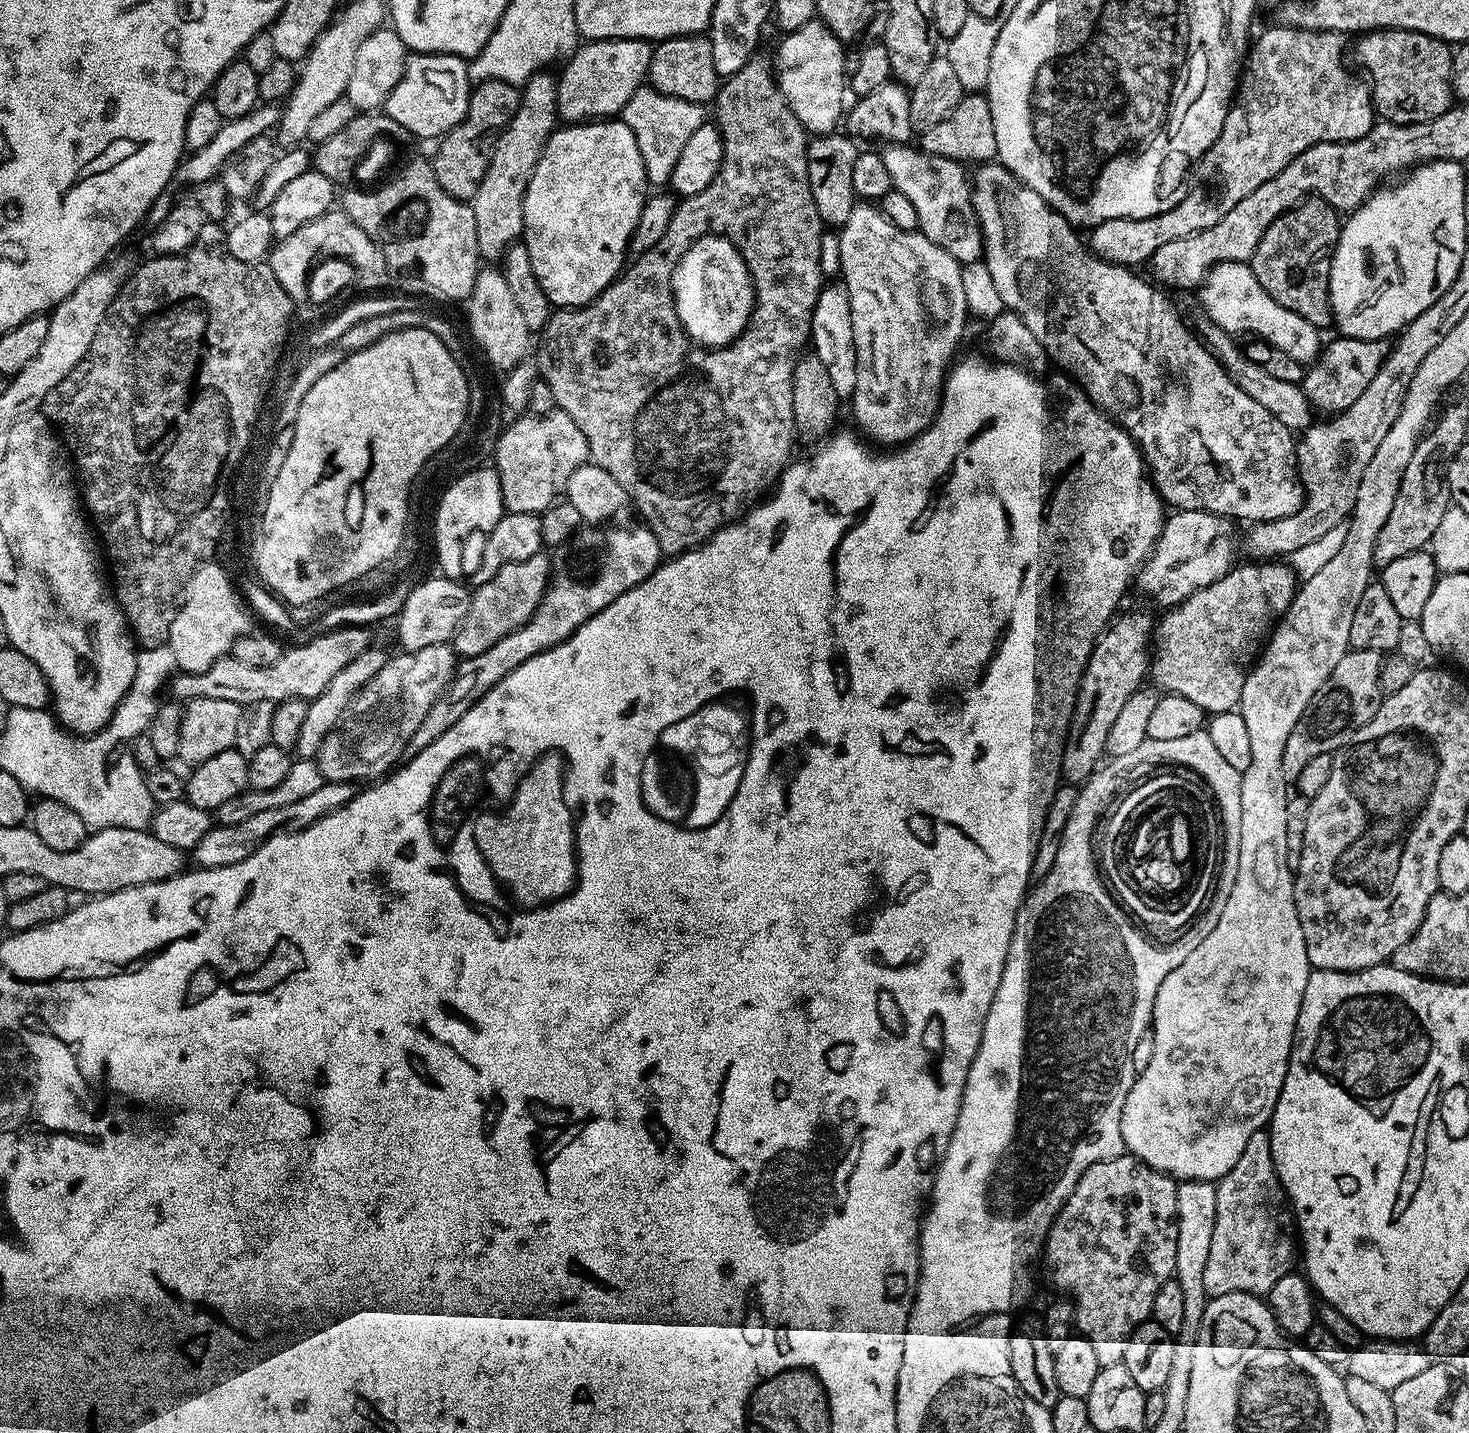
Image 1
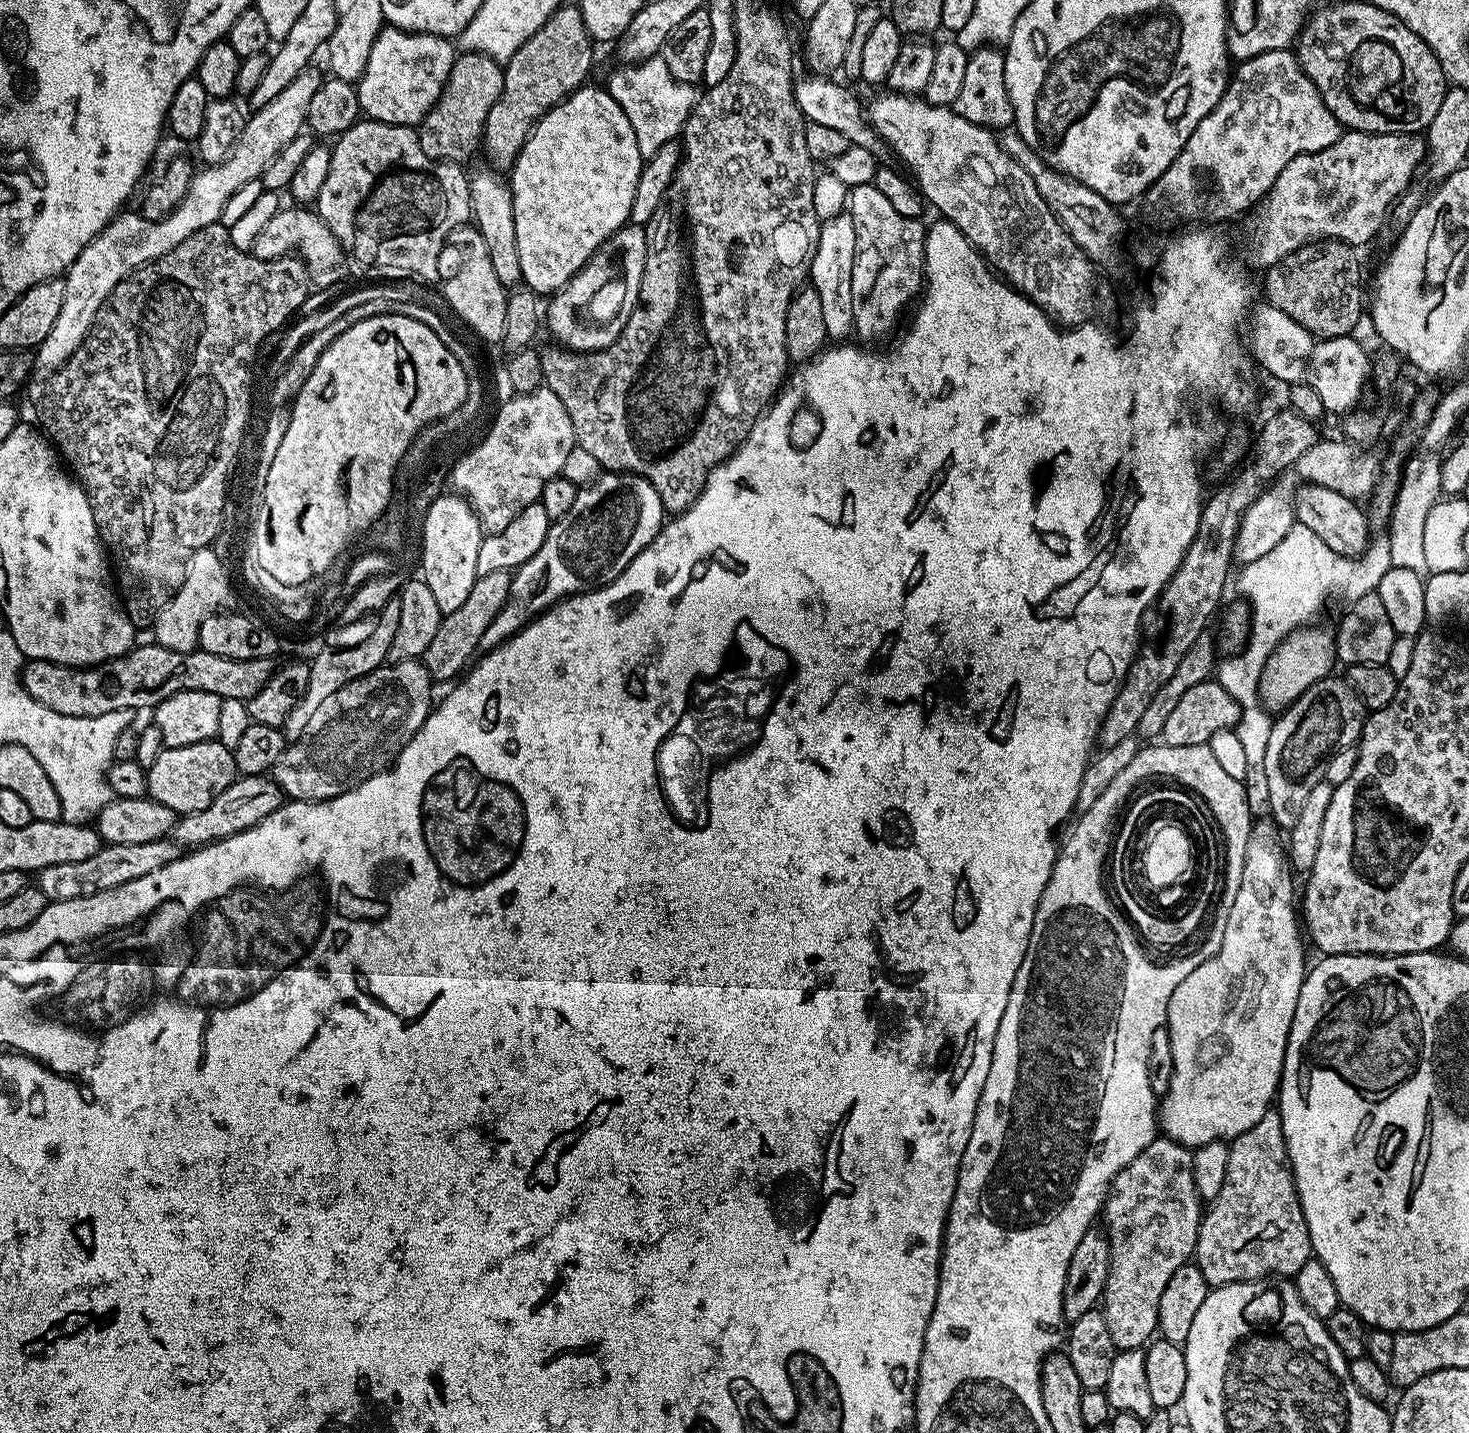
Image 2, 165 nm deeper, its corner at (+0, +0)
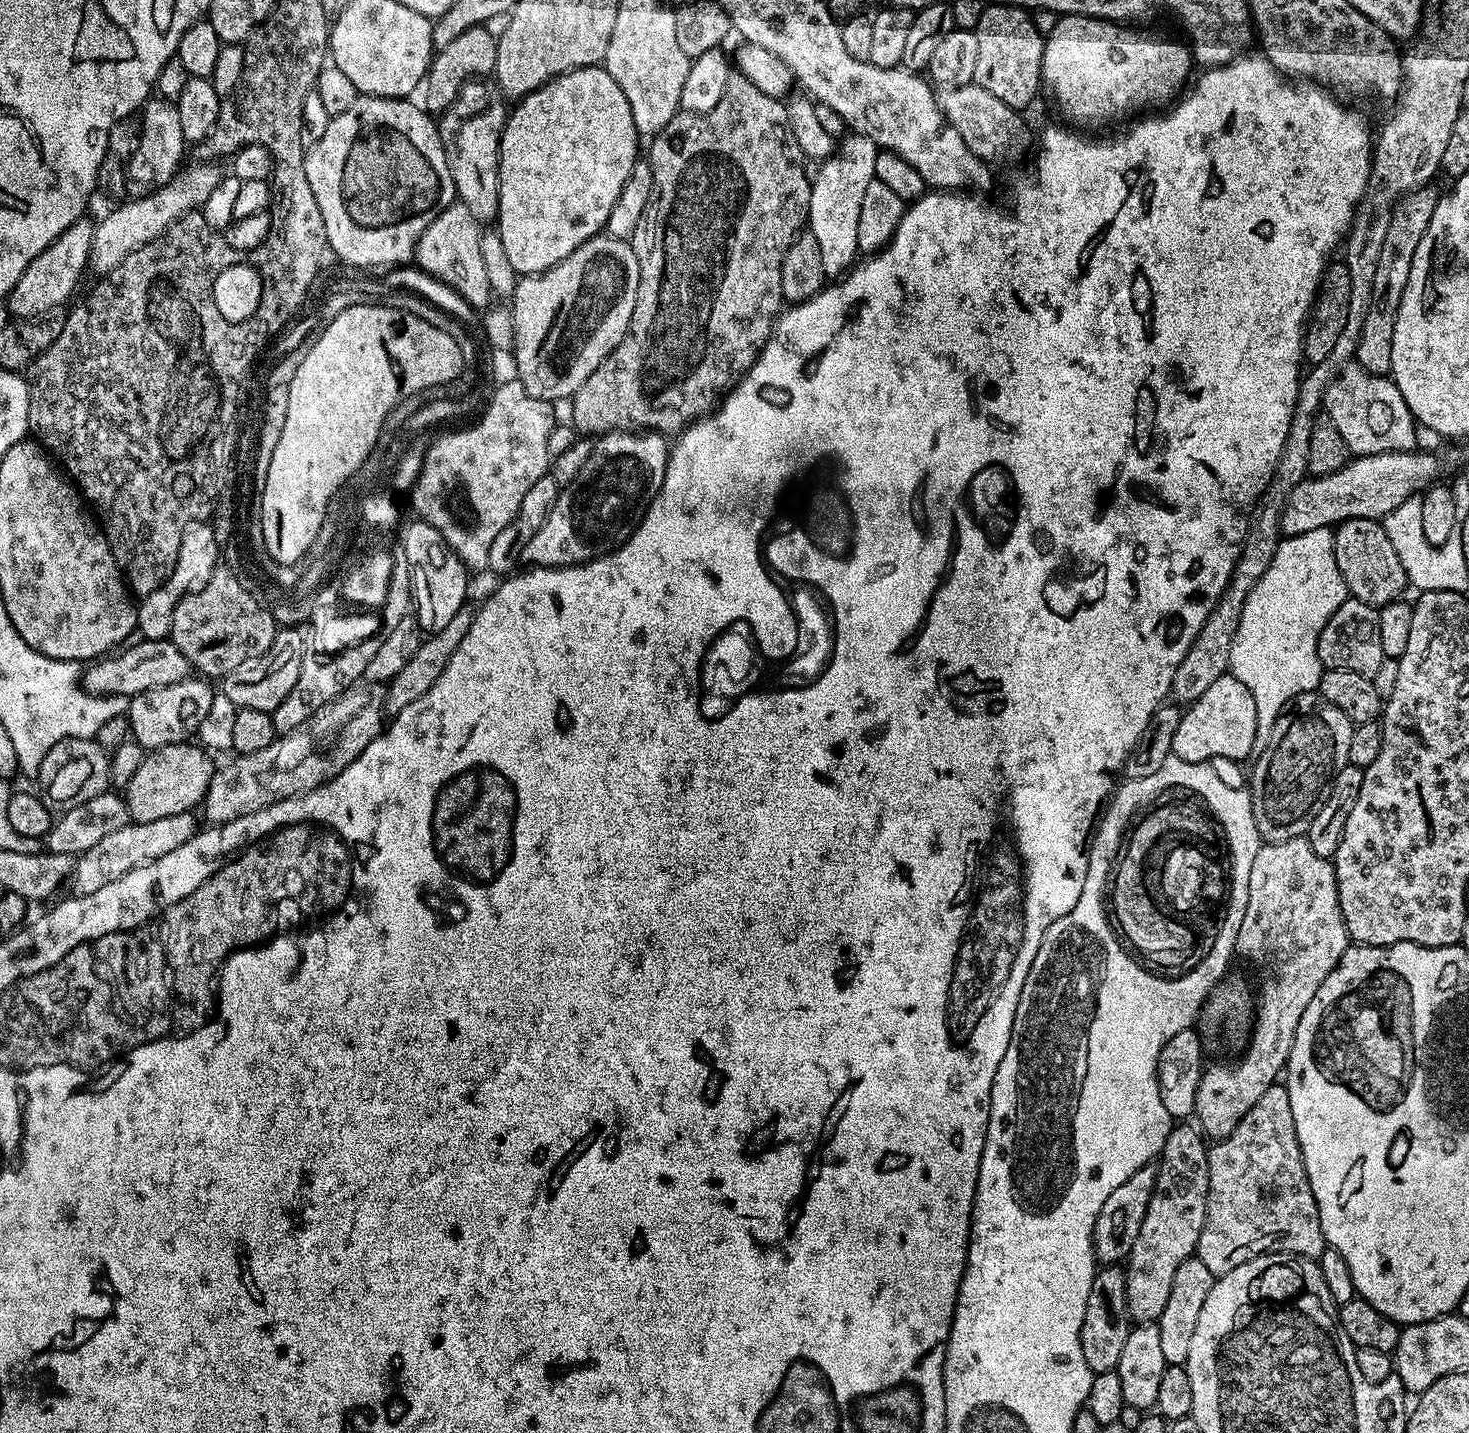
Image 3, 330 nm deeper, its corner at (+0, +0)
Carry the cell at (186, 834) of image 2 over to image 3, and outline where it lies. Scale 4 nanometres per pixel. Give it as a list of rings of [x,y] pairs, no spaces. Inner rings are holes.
[[[192,812],[170,814],[166,818],[158,818],[155,822],[130,822],[122,826],[122,830],[114,830],[114,834],[106,834],[98,846],[90,846],[90,850],[81,852],[74,864],[75,895],[94,894],[94,890],[102,890],[102,886],[110,886],[110,882],[118,882],[122,874],[130,874],[138,866],[146,866],[150,862],[158,862],[158,858],[166,858],[166,854],[178,850],[178,846],[186,846],[190,838],[196,835],[195,815]]]

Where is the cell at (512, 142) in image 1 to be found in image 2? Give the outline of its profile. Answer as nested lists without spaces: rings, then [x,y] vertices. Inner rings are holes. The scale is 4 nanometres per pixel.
[[[563,6],[553,14],[544,26],[526,42],[518,47],[513,57],[503,65],[504,85],[498,102],[490,110],[484,123],[482,152],[488,155],[487,163],[497,170],[511,169],[515,164],[526,138],[532,133],[534,125],[543,118],[556,104],[561,104],[572,93],[577,92],[585,83],[588,71],[592,68],[592,47],[594,41],[586,30],[586,22],[582,18],[579,7]]]

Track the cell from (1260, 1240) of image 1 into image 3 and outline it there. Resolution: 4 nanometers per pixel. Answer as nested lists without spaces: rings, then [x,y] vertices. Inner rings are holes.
[[[1283,1083],[1271,1084],[1250,1106],[1250,1110],[1234,1126],[1234,1134],[1225,1140],[1217,1140],[1208,1150],[1208,1205],[1206,1222],[1198,1238],[1195,1256],[1200,1259],[1210,1274],[1217,1278],[1230,1274],[1238,1266],[1250,1262],[1255,1256],[1267,1252],[1286,1252],[1289,1256],[1318,1258],[1325,1250],[1322,1222],[1318,1218],[1318,1202],[1314,1202],[1314,1190],[1310,1190],[1310,1178],[1298,1146],[1294,1130],[1294,1110],[1290,1110],[1290,1094]]]

